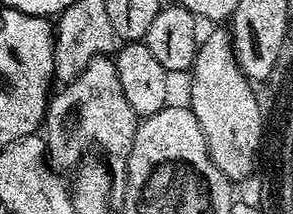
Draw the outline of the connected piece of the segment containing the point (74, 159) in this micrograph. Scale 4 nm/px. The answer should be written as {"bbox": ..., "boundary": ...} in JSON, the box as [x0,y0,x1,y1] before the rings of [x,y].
{"bbox":[45,57,140,193],"boundary":[[[100,57],[89,61],[75,80],[59,90],[50,96],[45,120],[47,157],[52,168],[59,173],[70,167],[78,168],[84,162],[83,154],[90,147],[99,147],[111,166],[109,179],[112,192],[122,193],[127,187],[127,158],[140,120],[133,109],[129,109],[129,101],[125,101],[114,58]]]}

